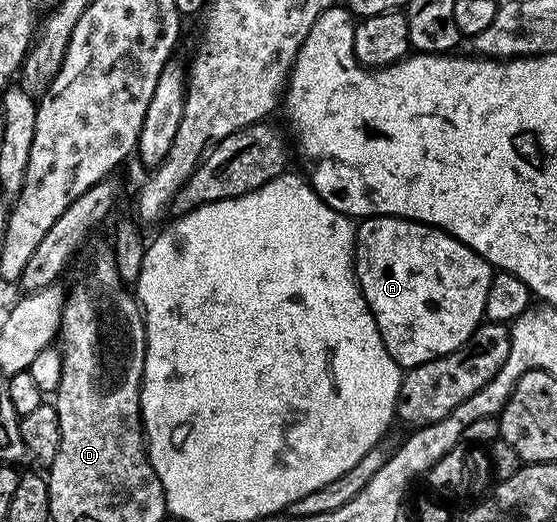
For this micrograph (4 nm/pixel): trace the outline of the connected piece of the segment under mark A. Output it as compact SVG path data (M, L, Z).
M364 217L355 230L353 264L359 290L369 303L385 347L404 370L457 351L484 320L485 295L489 295L493 266L444 229L410 221L408 217Z

